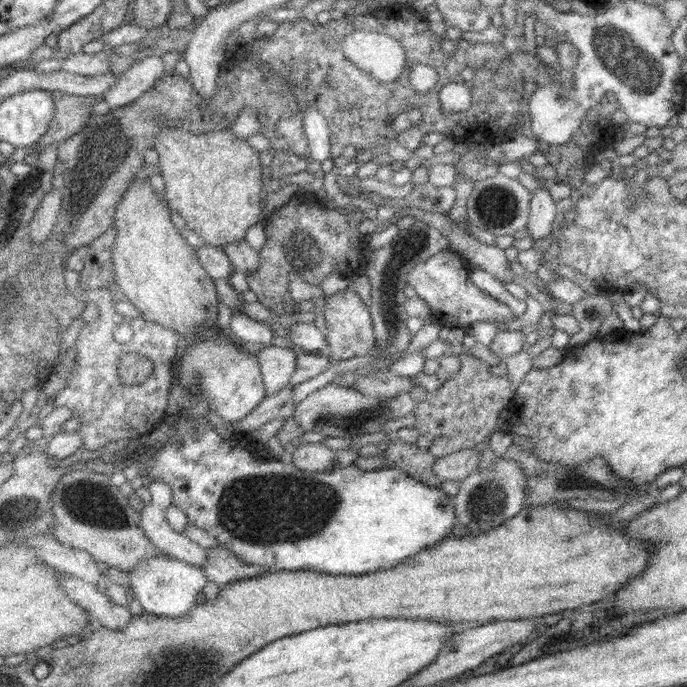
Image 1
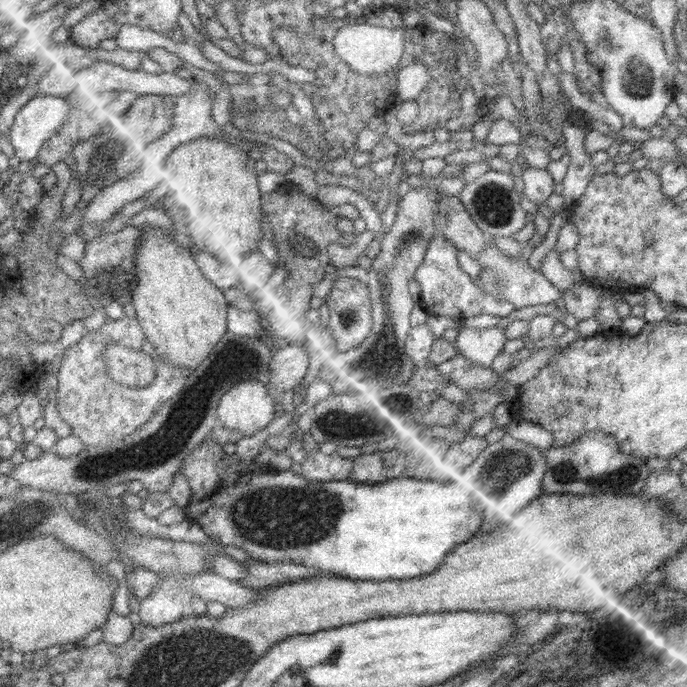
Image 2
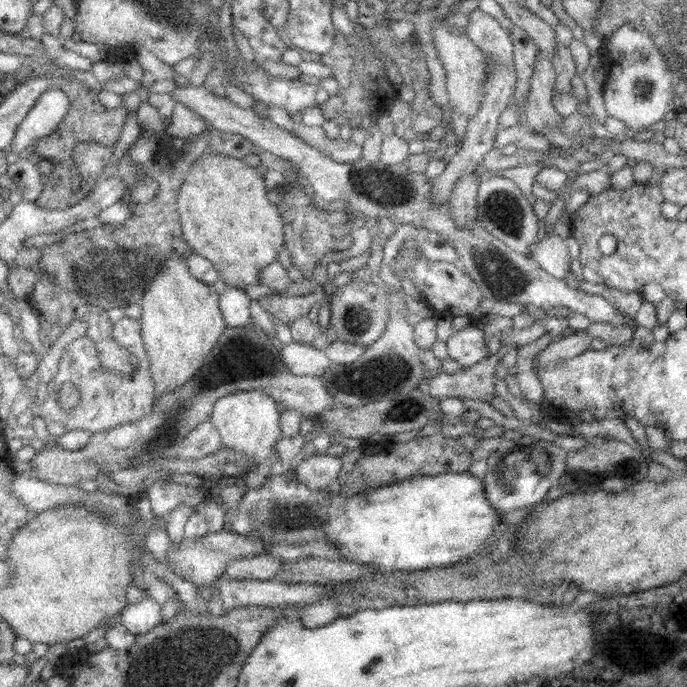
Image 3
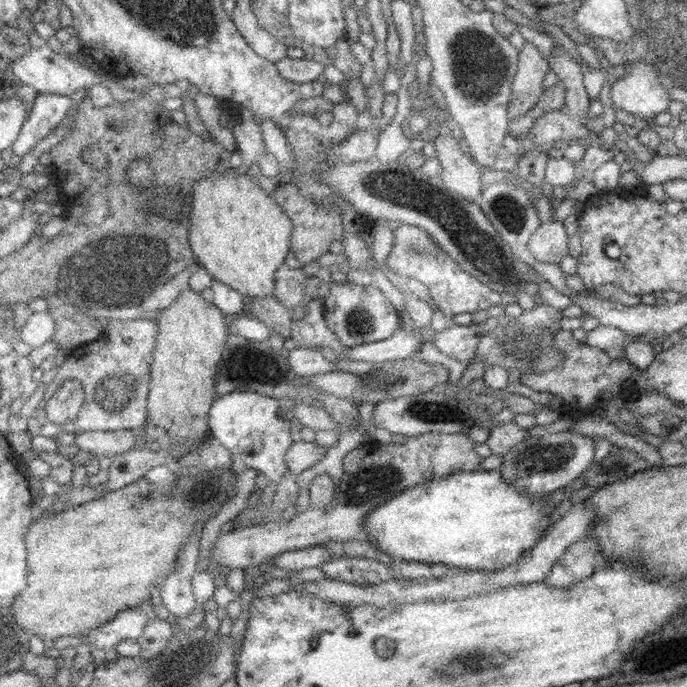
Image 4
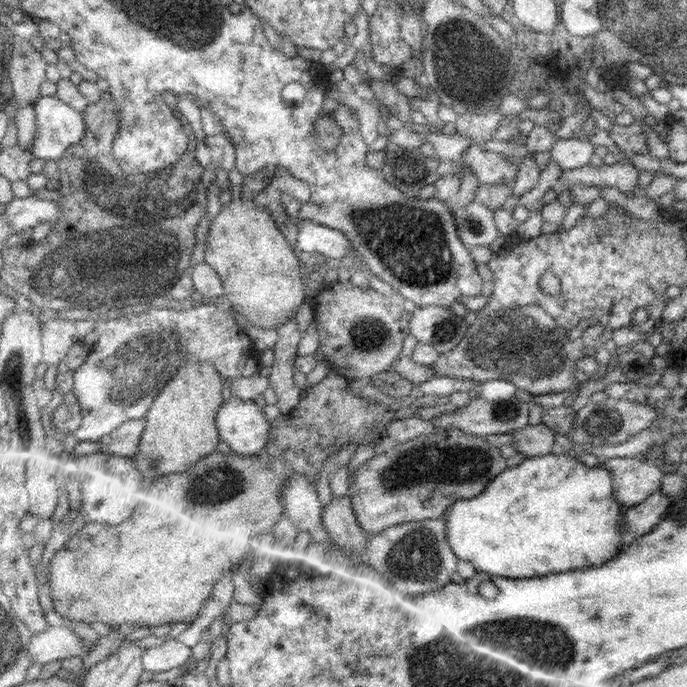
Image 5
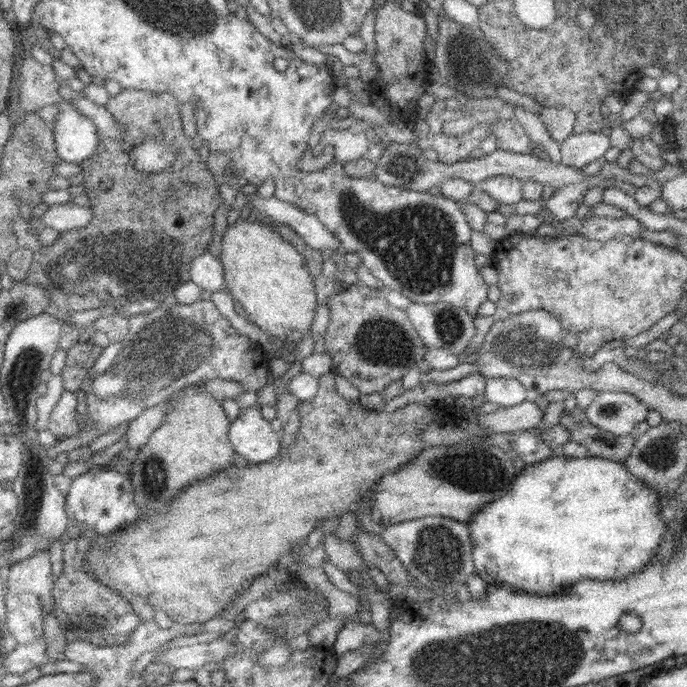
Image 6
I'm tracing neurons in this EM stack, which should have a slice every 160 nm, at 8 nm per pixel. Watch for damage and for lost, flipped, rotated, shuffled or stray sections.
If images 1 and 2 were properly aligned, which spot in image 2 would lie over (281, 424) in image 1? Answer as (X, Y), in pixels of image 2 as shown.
(285, 428)

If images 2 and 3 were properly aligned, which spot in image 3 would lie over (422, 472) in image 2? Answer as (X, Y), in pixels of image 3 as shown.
(417, 469)

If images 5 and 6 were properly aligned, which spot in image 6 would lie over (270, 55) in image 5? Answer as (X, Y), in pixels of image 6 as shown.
(274, 57)

